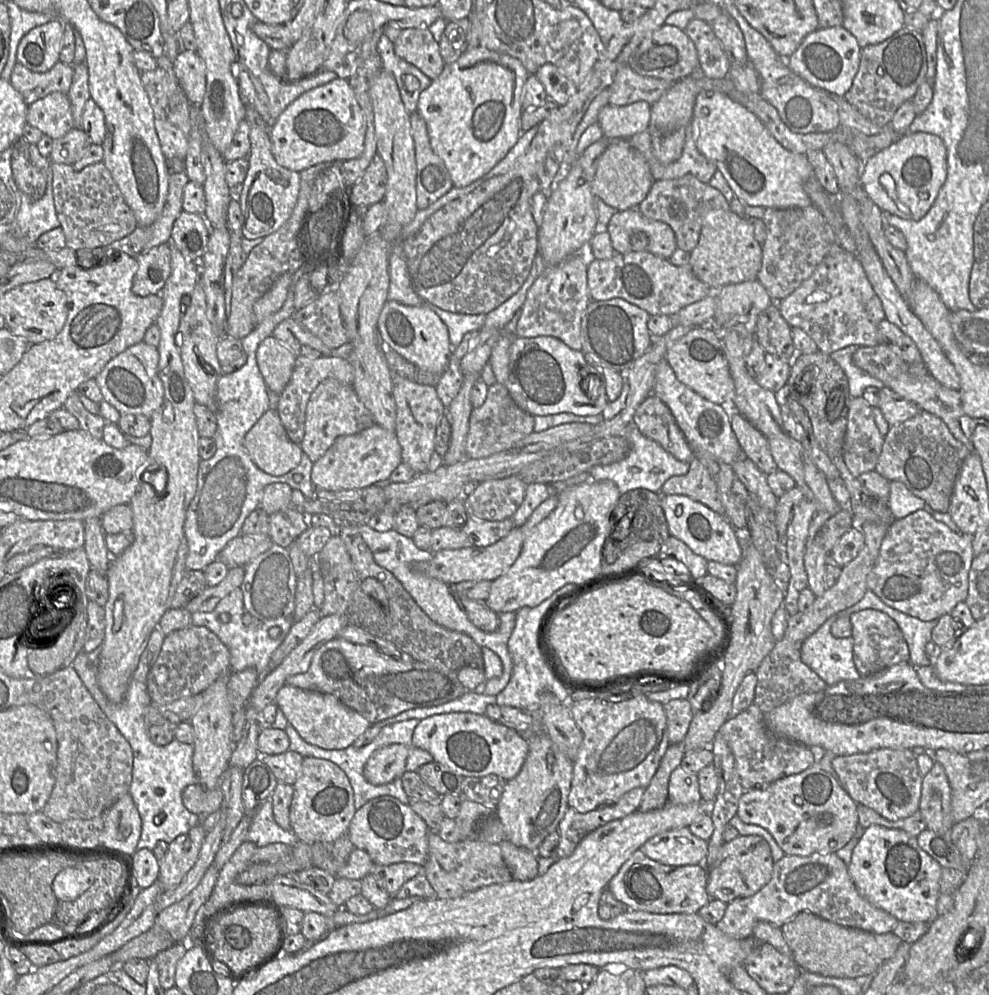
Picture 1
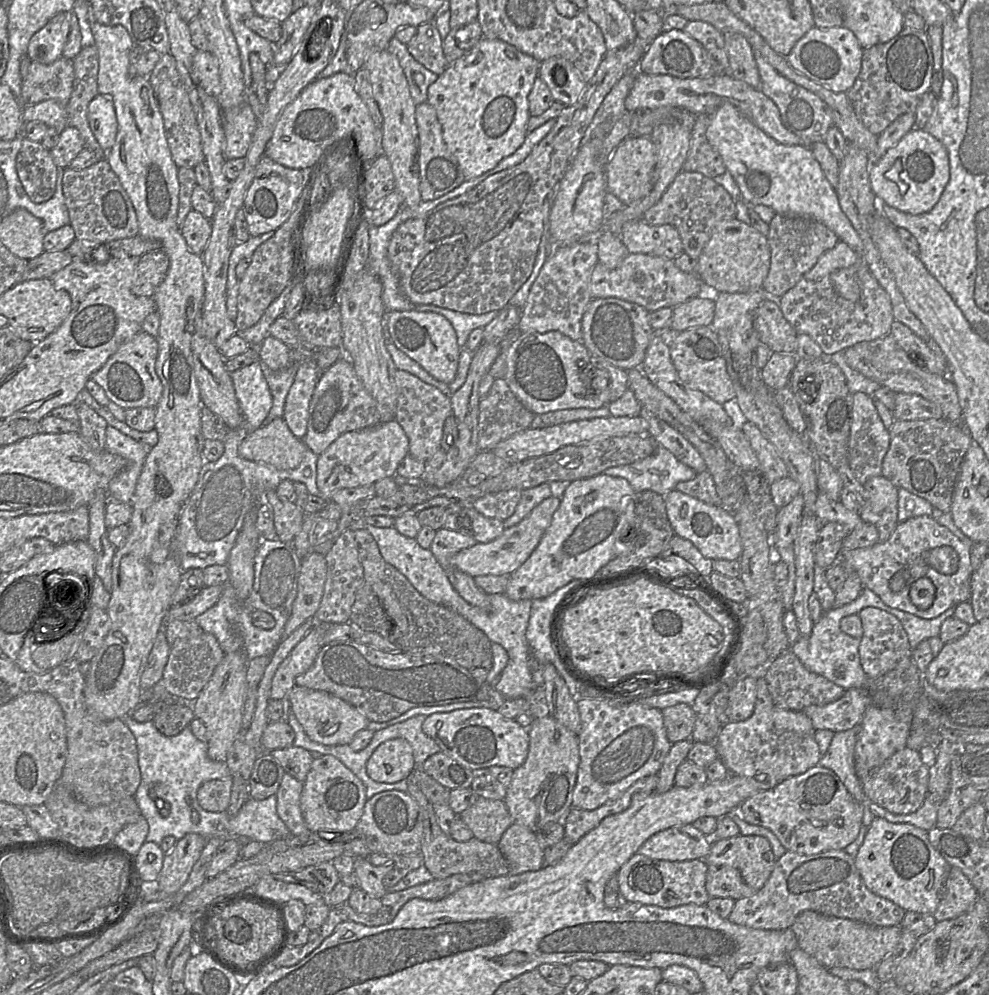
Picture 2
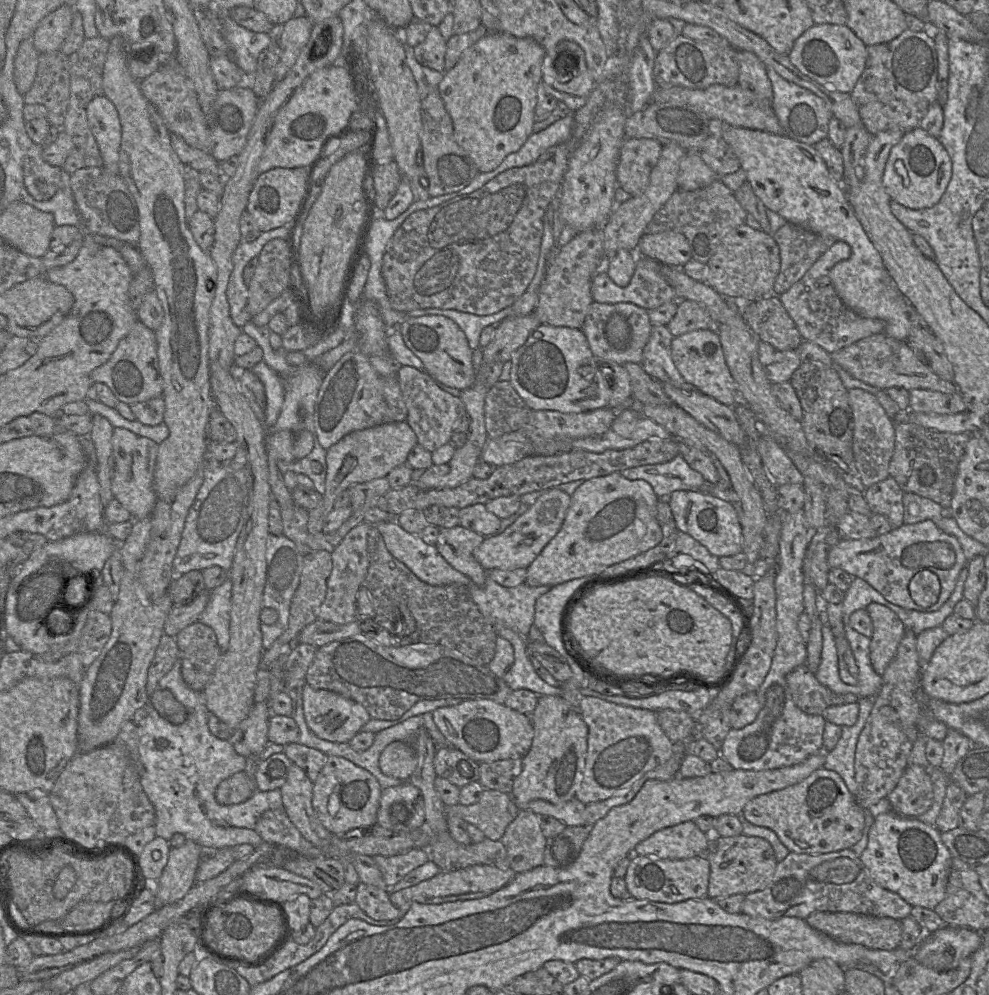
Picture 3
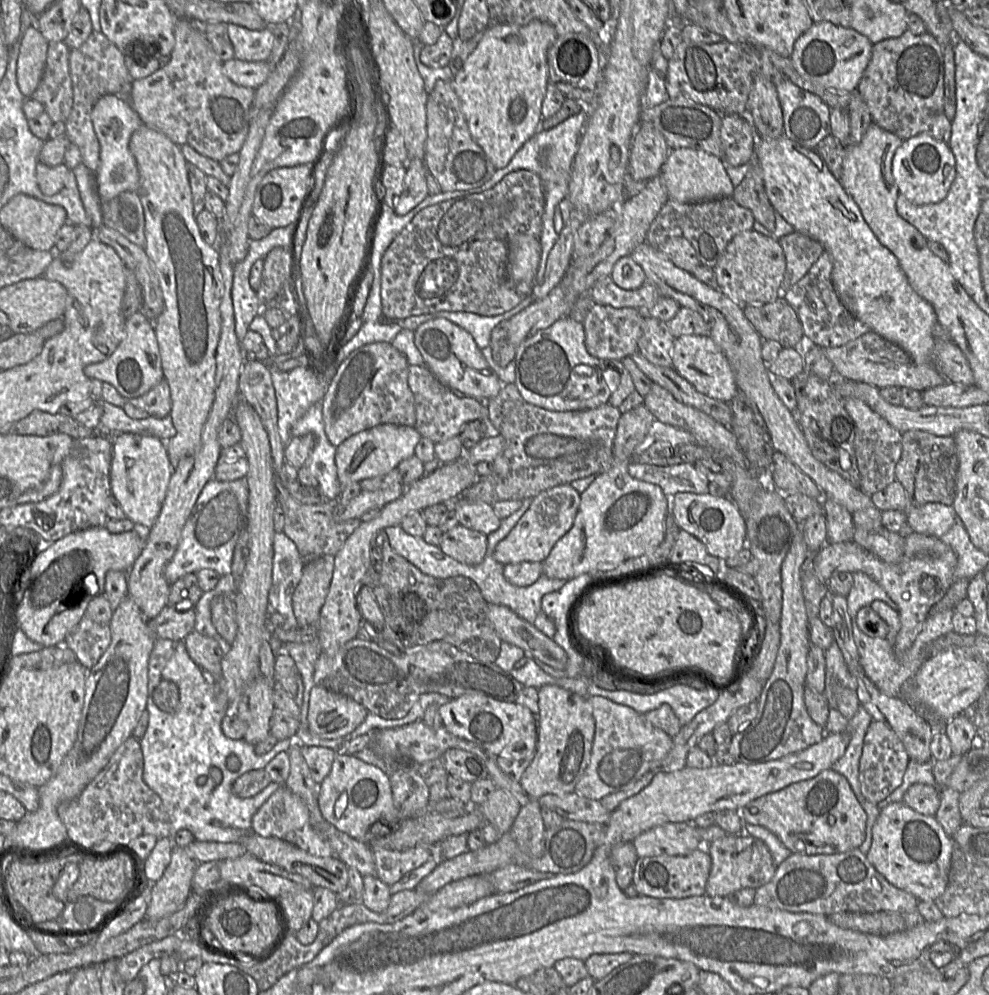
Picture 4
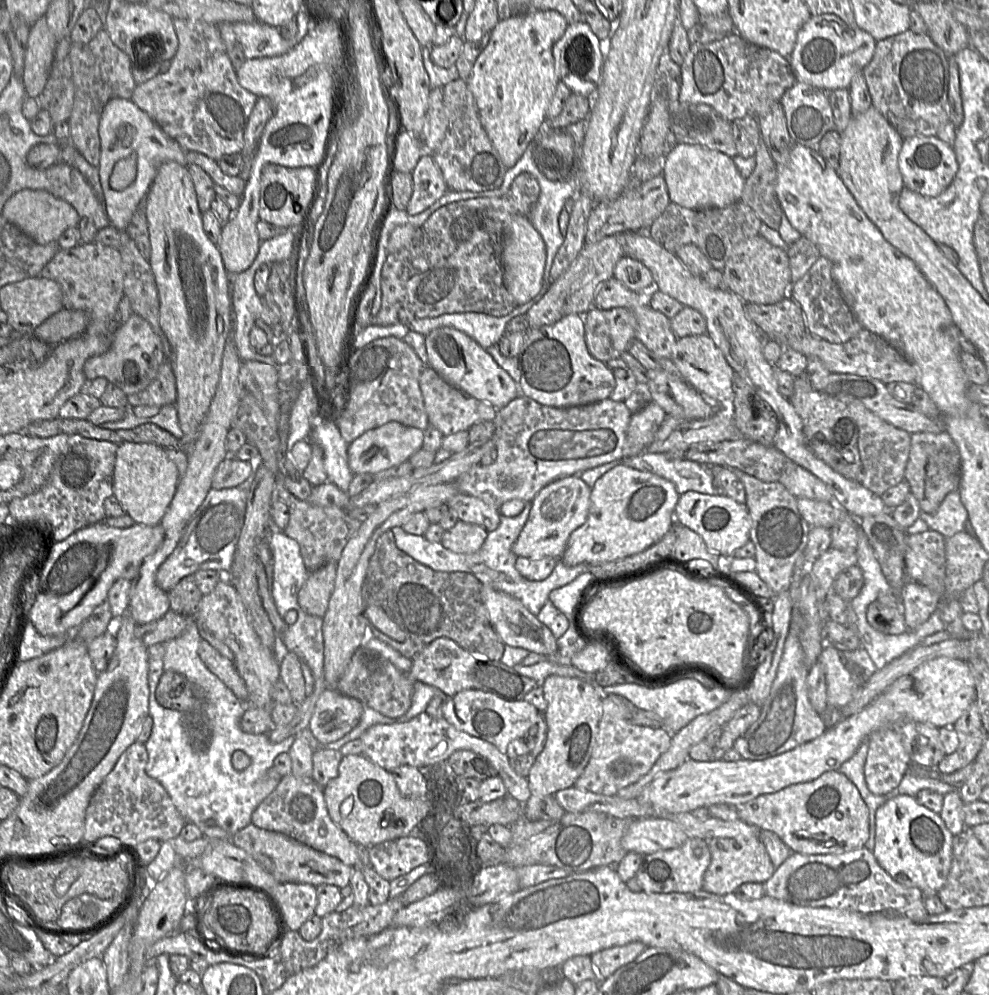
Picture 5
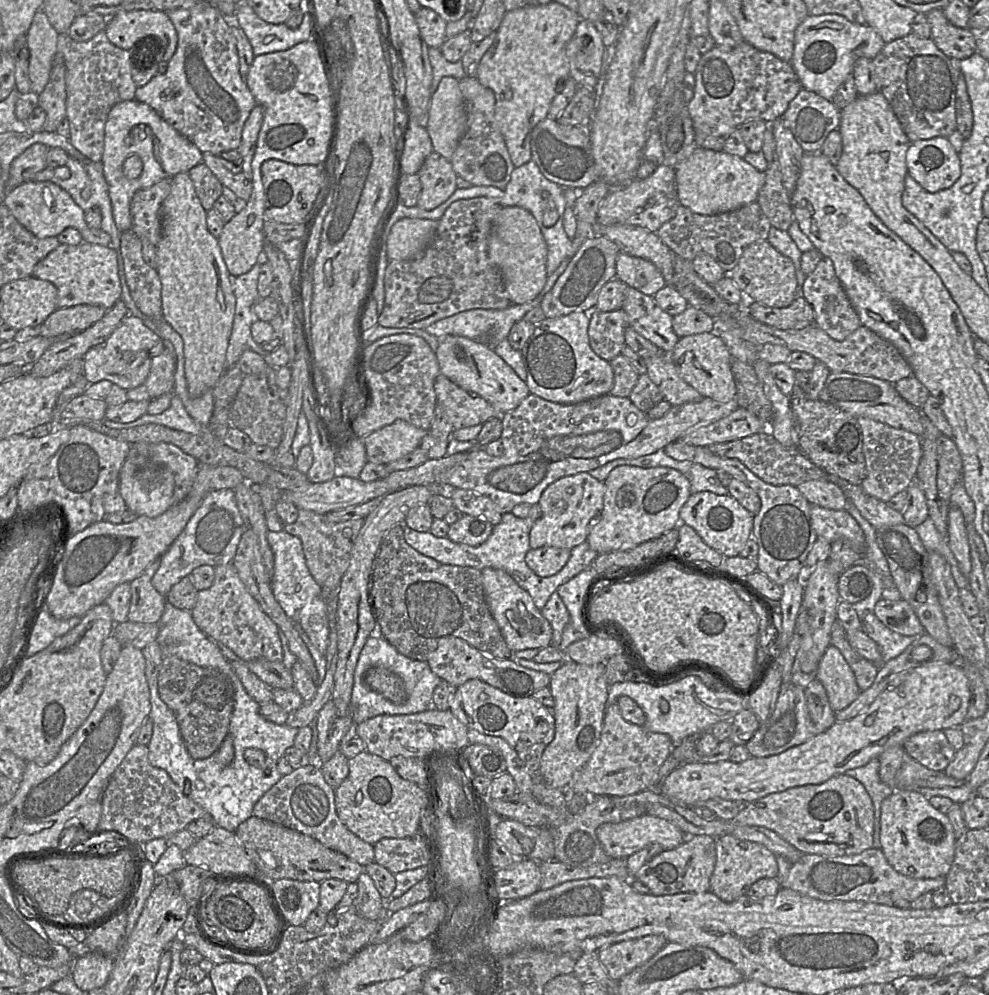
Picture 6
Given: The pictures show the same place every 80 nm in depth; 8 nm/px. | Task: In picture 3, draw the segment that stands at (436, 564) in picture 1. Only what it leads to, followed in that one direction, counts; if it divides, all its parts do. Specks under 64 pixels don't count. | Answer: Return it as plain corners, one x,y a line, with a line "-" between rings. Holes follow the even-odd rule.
551,488
503,532
486,537
473,551
473,557
486,571
527,568
559,532
571,503
571,495

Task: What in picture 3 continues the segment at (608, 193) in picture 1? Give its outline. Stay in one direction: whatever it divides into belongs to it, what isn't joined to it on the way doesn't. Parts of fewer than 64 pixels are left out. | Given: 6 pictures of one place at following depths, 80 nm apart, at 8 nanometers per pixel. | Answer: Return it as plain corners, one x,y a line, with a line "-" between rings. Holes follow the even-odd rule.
651,138
625,139
616,169
618,187
632,197
647,187
651,172
661,155
663,145

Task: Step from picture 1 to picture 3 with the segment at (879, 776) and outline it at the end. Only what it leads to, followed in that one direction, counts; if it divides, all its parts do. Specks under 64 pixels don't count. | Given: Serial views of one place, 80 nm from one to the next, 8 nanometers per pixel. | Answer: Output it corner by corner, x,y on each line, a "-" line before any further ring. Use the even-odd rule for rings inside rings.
908,765
887,799
897,815
917,818
924,814
933,802
930,774
922,766

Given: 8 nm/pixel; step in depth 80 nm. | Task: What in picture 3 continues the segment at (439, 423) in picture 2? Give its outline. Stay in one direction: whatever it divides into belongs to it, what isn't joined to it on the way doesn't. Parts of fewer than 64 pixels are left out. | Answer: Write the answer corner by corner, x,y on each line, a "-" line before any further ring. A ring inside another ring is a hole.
411,366
399,368
398,380
408,411
406,422
415,432
418,444
433,453
449,443
455,423
463,416
467,416
460,397
442,390
431,375

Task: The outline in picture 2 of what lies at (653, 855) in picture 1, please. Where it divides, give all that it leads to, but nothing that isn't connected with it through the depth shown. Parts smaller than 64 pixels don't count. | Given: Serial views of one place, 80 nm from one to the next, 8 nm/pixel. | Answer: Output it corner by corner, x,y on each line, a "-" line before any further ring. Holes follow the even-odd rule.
692,824
662,830
648,838
637,853
664,861
689,861
705,859
711,849
712,839

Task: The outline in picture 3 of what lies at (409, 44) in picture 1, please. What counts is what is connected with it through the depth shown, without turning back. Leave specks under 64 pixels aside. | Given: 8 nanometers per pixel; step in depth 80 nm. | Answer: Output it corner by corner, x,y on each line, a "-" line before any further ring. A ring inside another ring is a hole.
432,26
423,42
414,46
417,61
430,69
445,72
445,53
447,41
439,28

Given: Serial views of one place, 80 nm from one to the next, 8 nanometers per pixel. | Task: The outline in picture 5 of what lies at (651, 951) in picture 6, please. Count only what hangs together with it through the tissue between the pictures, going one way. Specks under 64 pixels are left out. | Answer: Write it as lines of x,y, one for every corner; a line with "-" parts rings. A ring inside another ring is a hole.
639,941
615,946
591,955
591,961
601,979
611,976
620,967
635,960
647,946

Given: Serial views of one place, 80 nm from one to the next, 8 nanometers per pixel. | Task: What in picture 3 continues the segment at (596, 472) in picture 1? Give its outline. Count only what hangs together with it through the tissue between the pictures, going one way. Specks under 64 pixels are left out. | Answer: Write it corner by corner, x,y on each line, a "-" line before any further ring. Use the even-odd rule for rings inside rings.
681,455
665,463
627,468
620,471
620,474
628,480
648,482
658,498
668,496
676,490
699,491
706,482

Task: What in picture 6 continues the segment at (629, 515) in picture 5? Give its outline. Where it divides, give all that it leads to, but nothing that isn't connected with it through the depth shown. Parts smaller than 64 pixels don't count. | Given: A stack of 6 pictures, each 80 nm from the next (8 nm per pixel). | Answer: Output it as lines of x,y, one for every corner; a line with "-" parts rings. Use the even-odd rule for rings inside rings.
615,467
604,481
603,508
593,522
586,542
598,554
633,548
674,529
681,507
690,494
689,480
667,467

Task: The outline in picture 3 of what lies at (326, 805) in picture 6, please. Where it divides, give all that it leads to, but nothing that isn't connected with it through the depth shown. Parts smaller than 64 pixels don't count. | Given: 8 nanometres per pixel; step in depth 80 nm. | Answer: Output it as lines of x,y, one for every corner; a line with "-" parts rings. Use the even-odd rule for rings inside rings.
283,808
265,811
257,820
254,831
264,842
285,846
299,855
323,856
320,848
301,835

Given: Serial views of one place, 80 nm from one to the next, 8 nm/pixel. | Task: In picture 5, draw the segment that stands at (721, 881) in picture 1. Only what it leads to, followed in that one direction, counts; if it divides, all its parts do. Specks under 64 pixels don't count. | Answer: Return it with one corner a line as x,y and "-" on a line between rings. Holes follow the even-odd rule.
758,837
712,838
706,842
711,853
711,863
704,876
704,891
716,895
733,894
745,883
764,884
776,870

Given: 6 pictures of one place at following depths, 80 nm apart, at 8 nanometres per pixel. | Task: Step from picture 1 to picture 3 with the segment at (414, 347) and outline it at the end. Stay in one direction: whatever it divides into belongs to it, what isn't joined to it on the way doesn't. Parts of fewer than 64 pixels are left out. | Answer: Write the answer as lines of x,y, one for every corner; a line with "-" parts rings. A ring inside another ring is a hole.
440,315
410,317
397,325
407,347
420,358
426,372
446,386
466,390
476,380
473,350
463,330
451,319

